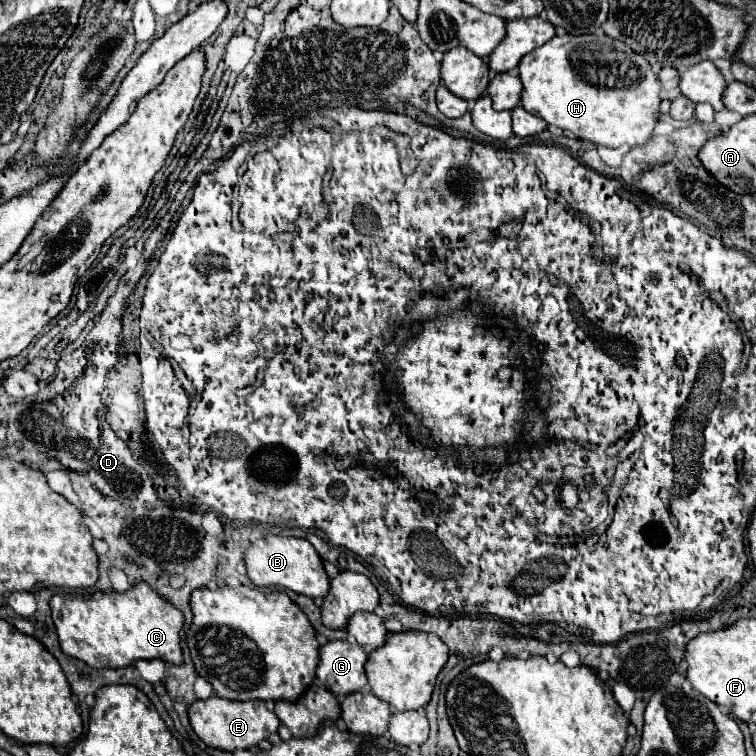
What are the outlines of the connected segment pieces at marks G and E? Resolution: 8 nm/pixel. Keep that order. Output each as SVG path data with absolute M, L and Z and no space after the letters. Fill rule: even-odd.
M327 641L319 647L317 679L339 699L367 687L365 665L367 653L351 641Z
M209 697L205 701L197 699L193 705L187 707L187 715L197 737L205 745L221 751L255 747L261 741L269 739L269 735L277 733L277 727L281 725L277 715L273 715L273 711L269 711L263 701L231 701L221 697Z

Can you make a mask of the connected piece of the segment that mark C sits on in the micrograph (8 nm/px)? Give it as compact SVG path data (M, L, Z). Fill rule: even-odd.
M143 581L125 593L97 591L87 597L71 593L53 595L49 605L63 653L93 669L119 669L133 665L137 659L161 659L175 665L183 661L179 645L179 631L185 623L183 613Z

